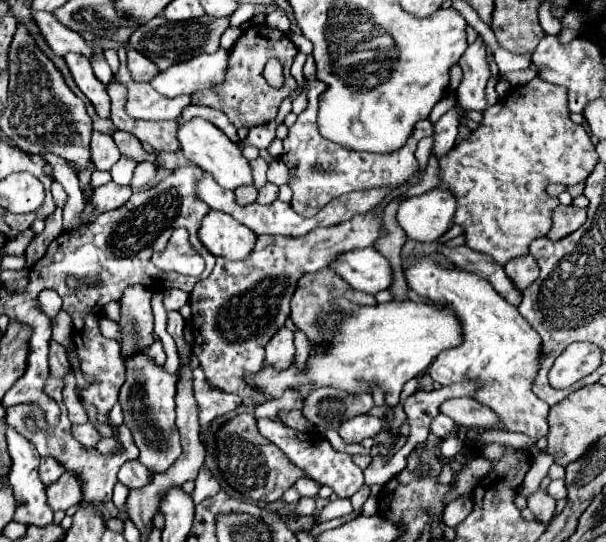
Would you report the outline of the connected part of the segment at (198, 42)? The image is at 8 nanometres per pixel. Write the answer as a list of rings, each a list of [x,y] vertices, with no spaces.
[[[156,16],[152,22],[146,22],[144,26],[140,26],[140,30],[132,34],[130,46],[140,54],[144,54],[148,60],[152,60],[160,70],[166,70],[168,66],[194,58],[198,54],[216,52],[220,46],[220,36],[224,34],[226,28],[228,28],[228,18],[202,16],[186,22],[170,22],[164,16]]]

